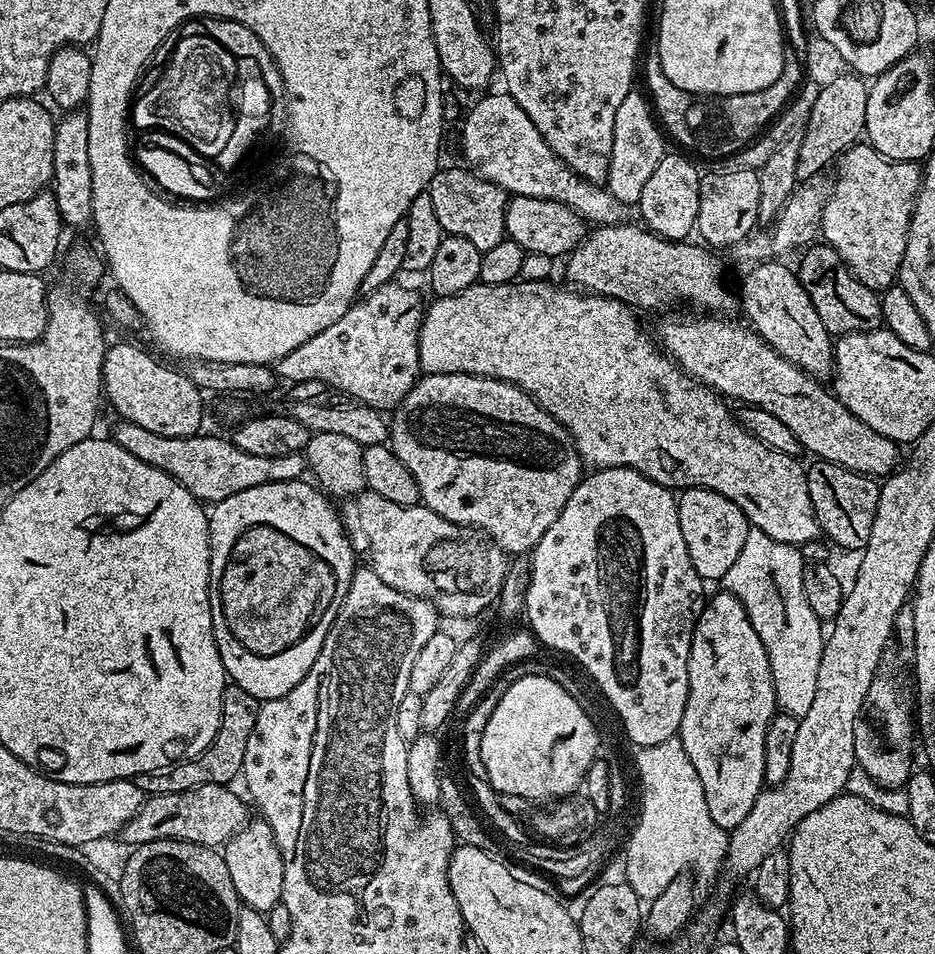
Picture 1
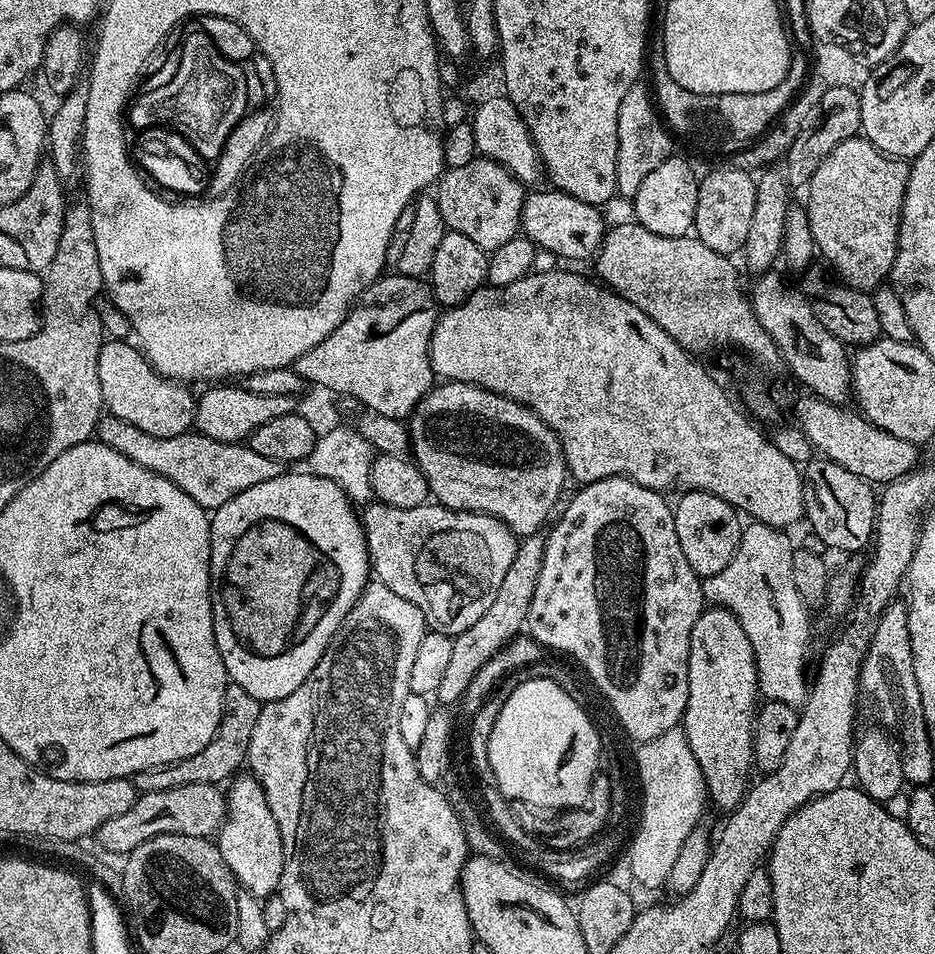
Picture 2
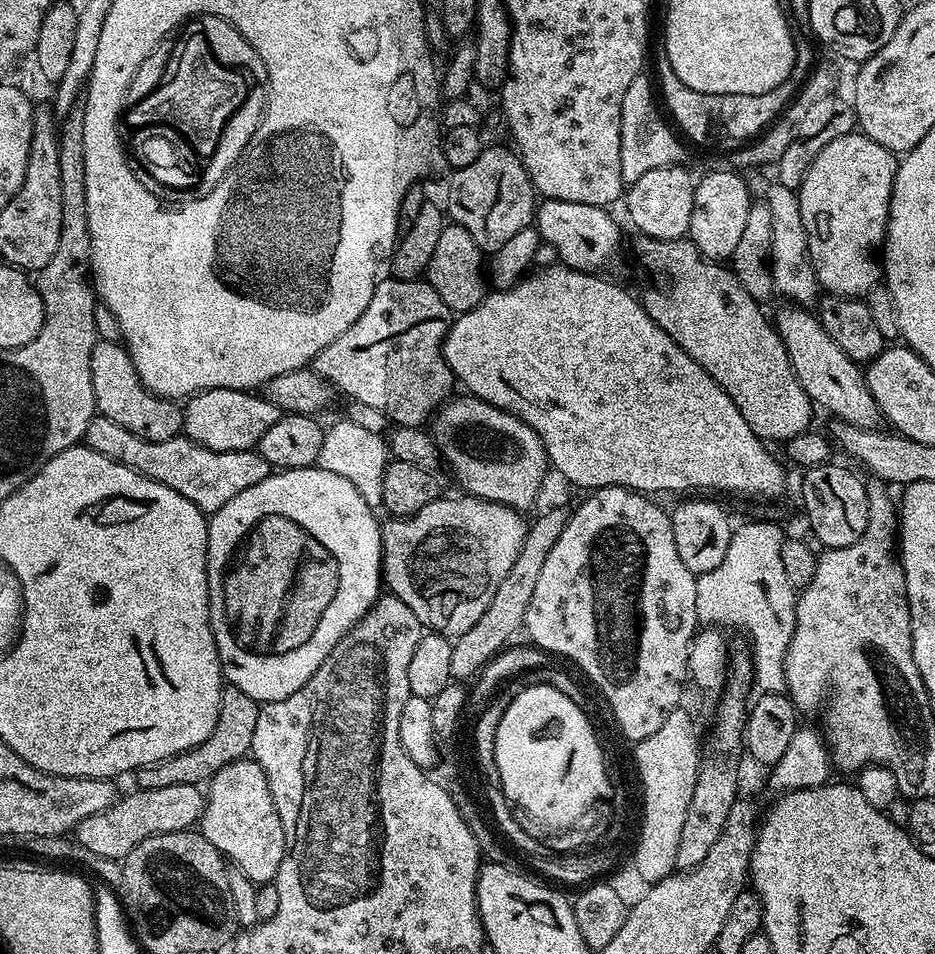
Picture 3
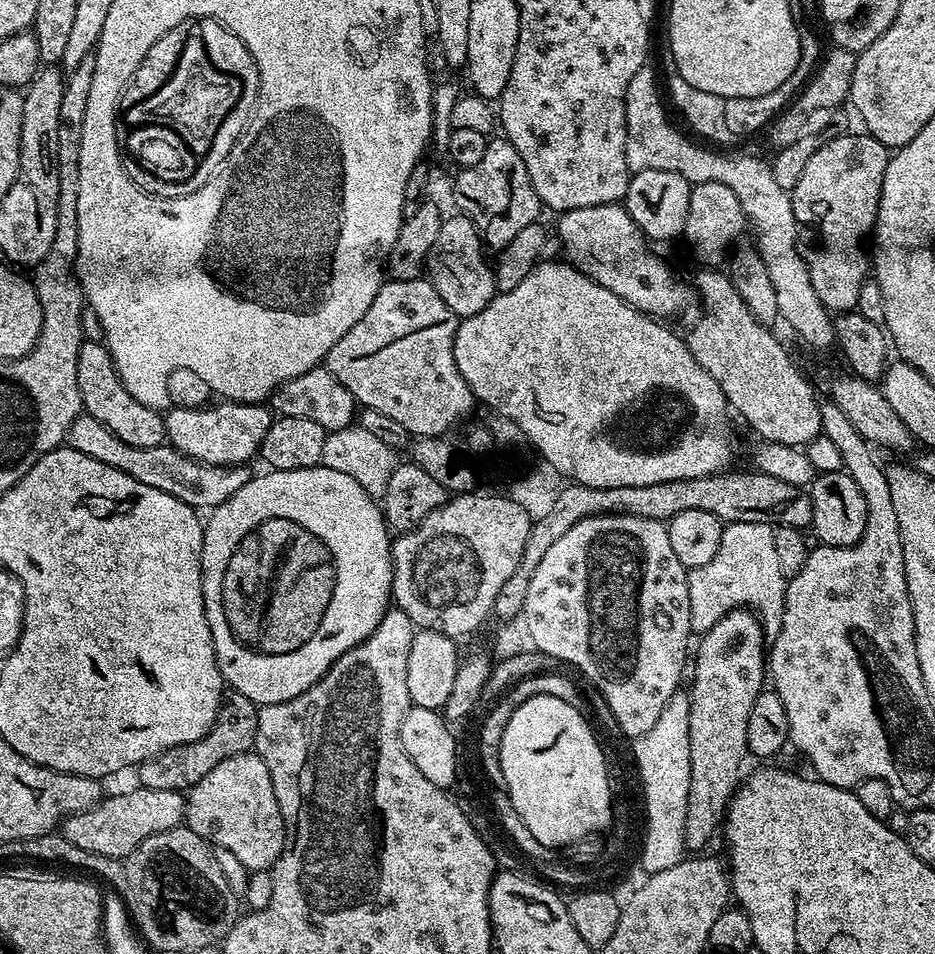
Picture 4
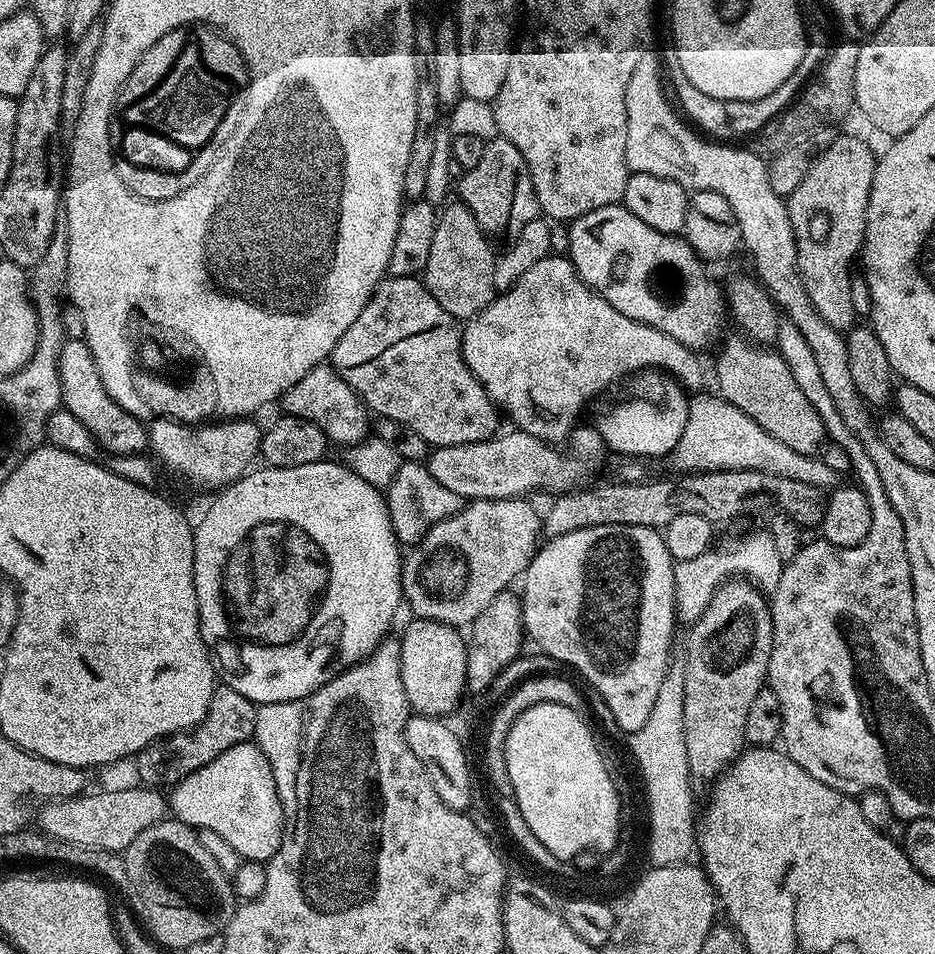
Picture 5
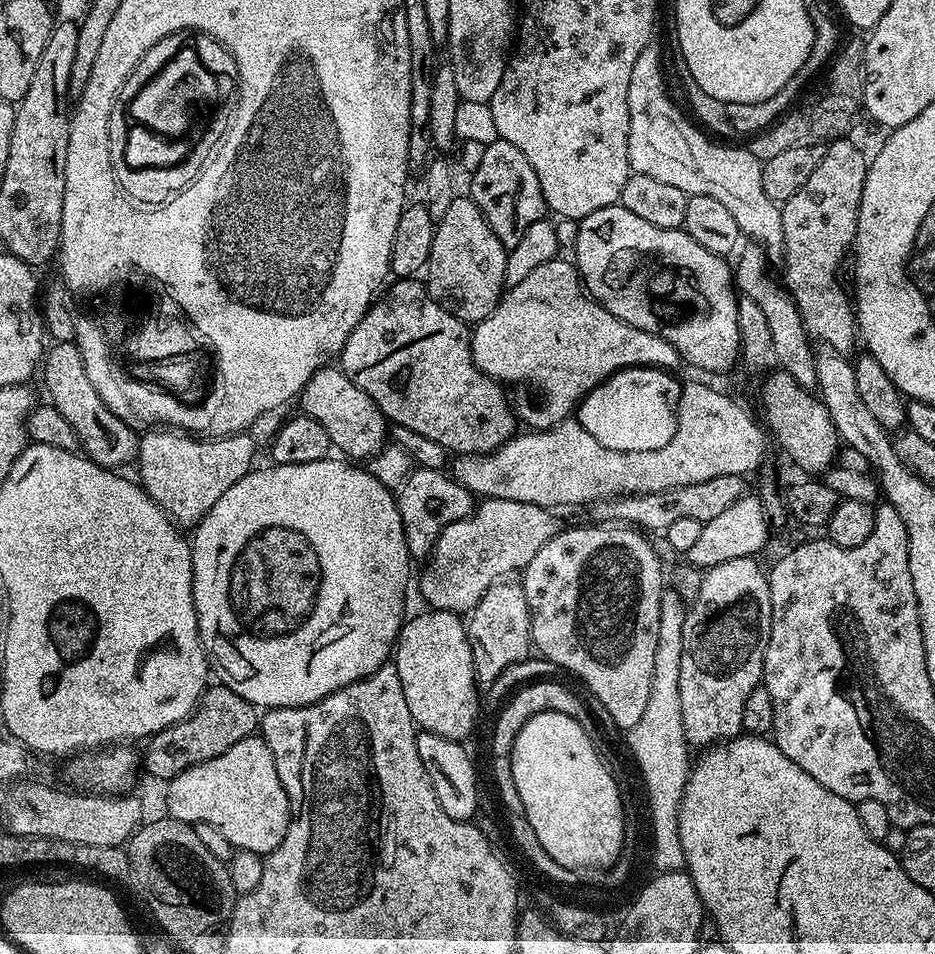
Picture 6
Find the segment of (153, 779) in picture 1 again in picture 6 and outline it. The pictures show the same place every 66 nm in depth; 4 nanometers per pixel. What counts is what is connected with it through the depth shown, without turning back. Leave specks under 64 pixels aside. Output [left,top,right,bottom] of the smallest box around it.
[142,682,258,782]

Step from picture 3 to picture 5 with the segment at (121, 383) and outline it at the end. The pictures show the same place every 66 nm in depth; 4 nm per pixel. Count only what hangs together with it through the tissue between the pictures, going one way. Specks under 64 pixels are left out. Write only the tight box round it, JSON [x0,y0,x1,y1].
[60,339,149,456]

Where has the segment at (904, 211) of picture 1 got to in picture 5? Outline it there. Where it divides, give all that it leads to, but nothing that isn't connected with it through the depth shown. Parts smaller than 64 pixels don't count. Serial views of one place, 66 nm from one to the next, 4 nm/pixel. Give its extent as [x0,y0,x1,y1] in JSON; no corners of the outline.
[786,136,877,333]

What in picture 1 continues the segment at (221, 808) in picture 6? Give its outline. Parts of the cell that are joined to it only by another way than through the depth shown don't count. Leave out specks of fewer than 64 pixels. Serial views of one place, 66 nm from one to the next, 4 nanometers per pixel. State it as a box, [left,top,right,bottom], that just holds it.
[222,818,284,914]

